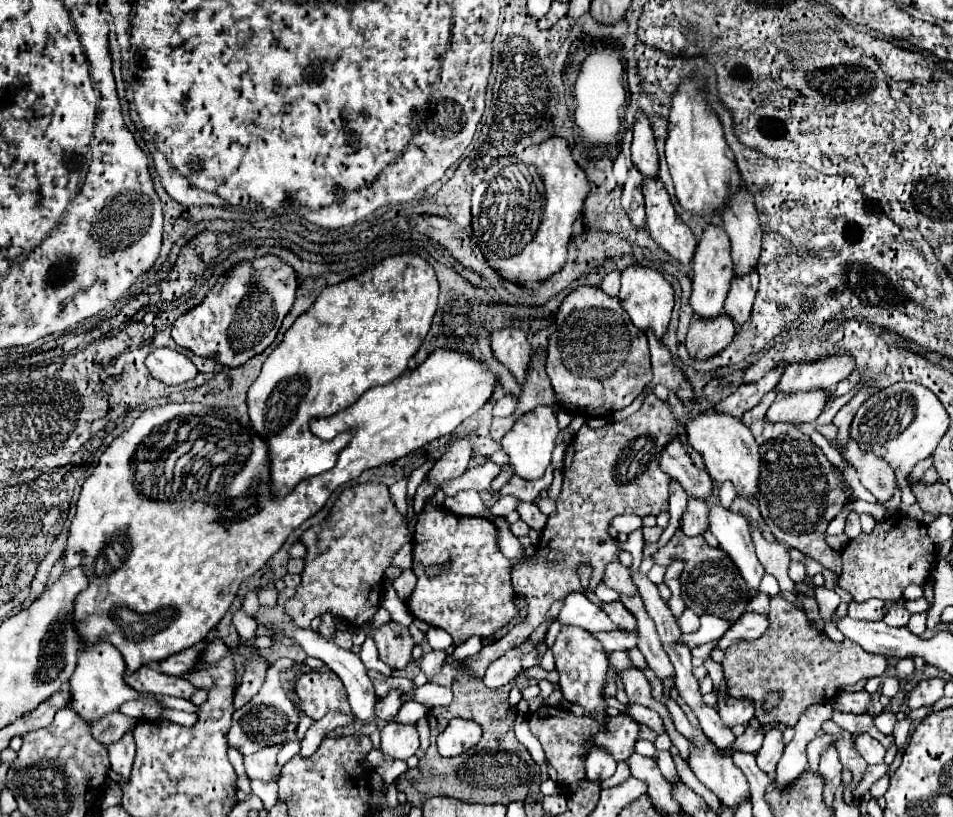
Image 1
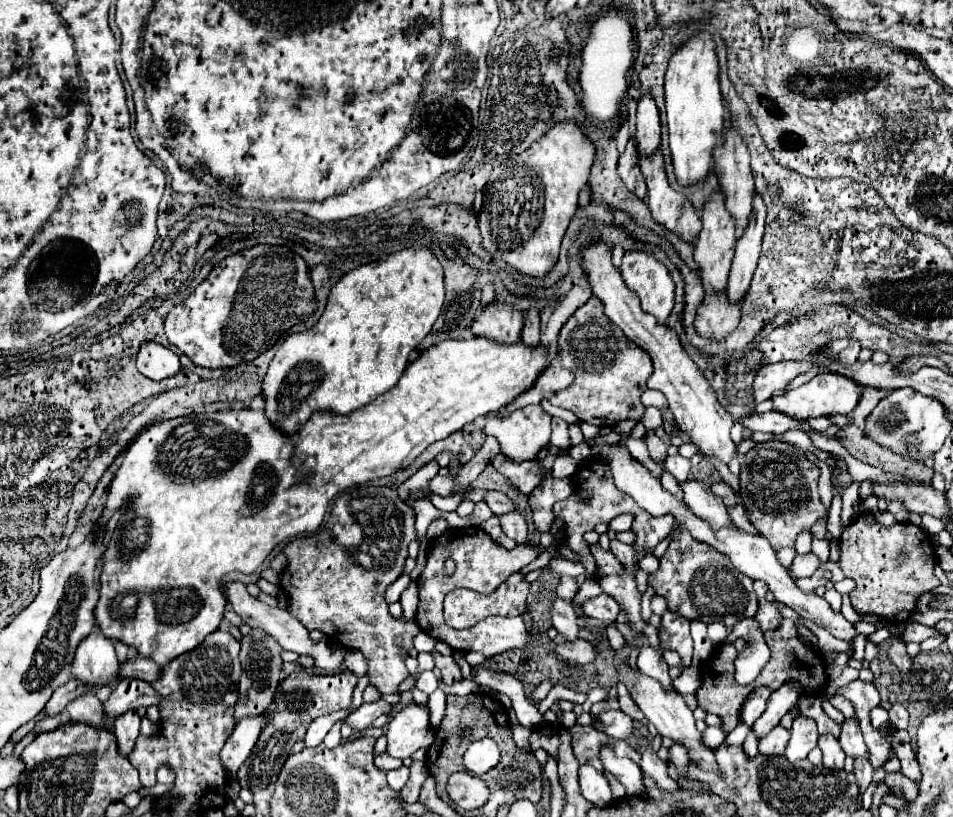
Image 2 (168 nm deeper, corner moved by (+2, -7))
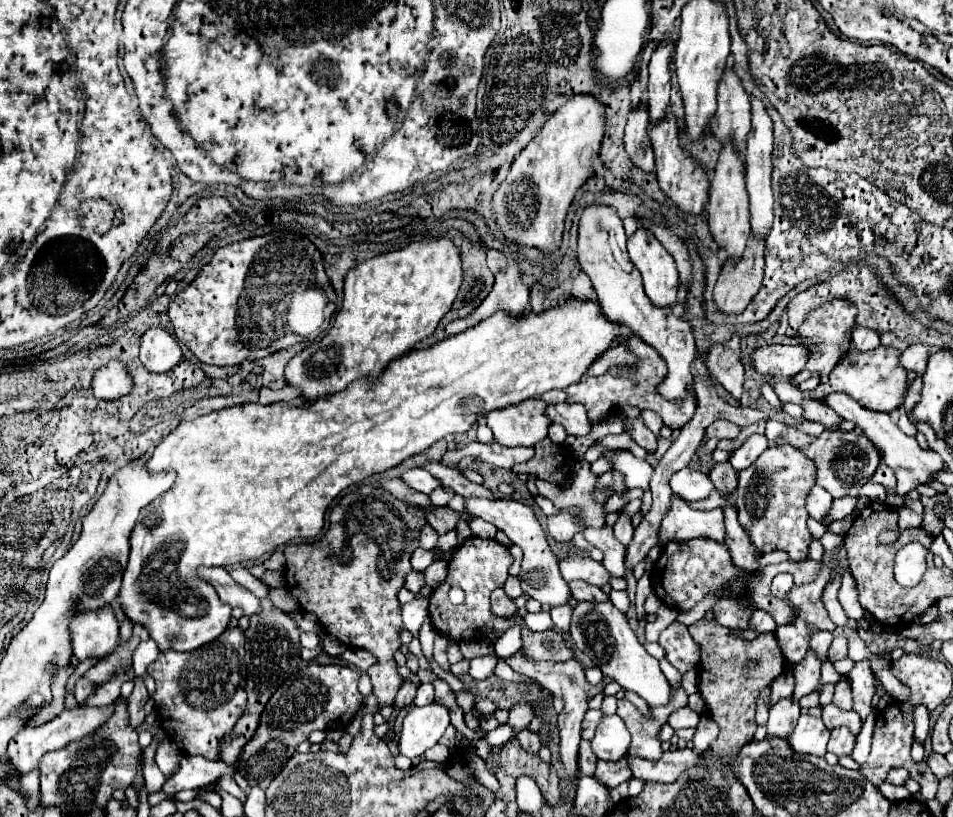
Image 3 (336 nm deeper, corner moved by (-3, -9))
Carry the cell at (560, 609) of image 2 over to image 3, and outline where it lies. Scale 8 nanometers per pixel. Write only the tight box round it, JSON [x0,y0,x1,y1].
[465,496,571,606]

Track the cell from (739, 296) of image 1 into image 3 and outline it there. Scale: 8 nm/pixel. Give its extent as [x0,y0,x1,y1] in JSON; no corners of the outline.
[745,98,773,238]

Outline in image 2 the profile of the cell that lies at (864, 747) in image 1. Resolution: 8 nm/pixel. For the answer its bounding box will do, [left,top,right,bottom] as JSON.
[840,718,870,758]

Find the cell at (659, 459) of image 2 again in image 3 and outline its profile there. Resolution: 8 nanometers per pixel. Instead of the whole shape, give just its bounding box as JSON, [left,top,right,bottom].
[629,418,657,452]

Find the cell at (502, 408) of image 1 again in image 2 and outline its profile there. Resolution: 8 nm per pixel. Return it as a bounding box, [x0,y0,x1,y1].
[496,360,572,418]

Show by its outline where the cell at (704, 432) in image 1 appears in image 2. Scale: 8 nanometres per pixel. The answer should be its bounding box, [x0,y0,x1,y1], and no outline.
[584,244,738,464]

